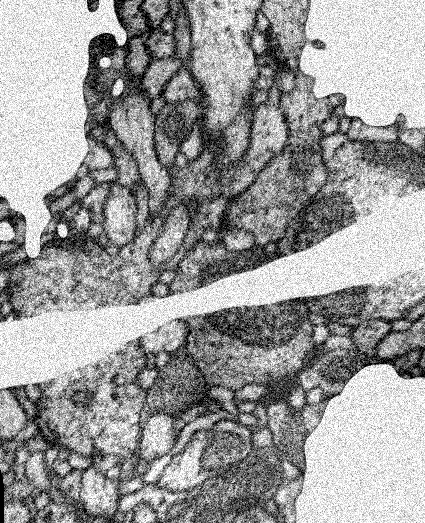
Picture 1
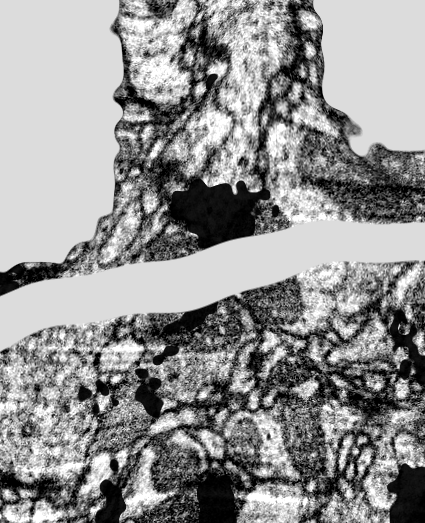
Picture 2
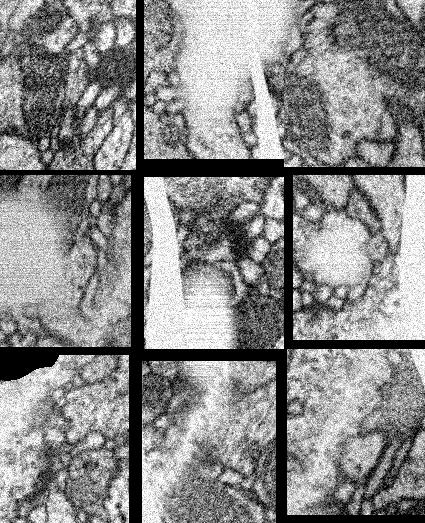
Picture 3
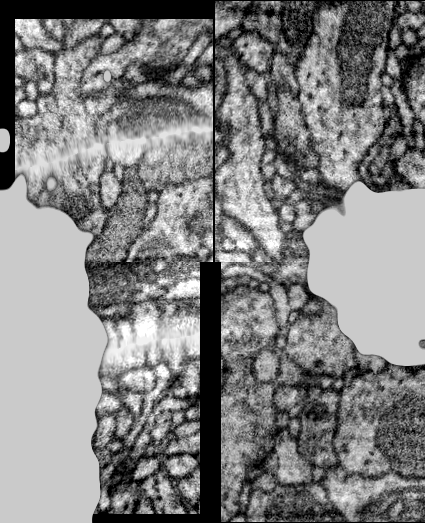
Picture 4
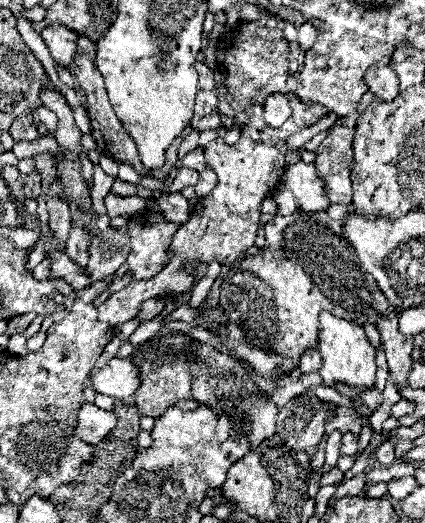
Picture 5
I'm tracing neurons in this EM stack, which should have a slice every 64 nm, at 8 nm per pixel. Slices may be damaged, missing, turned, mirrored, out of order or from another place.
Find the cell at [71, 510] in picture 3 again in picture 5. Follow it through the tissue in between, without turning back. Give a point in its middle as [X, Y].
[308, 188]

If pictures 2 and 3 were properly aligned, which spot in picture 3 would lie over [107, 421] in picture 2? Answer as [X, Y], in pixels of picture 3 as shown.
[382, 396]

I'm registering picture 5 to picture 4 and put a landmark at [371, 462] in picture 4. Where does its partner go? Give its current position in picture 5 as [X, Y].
[389, 199]

